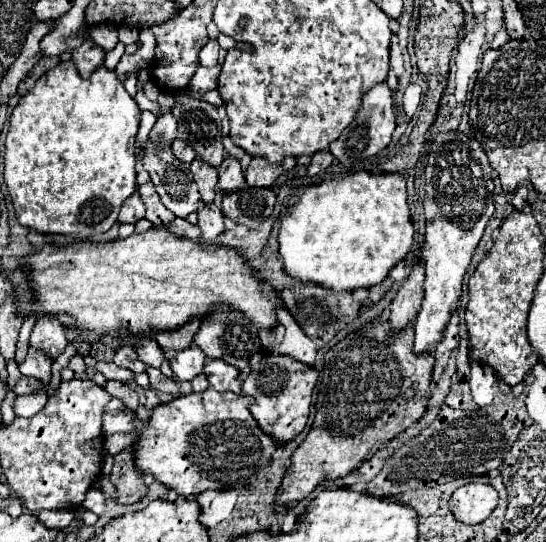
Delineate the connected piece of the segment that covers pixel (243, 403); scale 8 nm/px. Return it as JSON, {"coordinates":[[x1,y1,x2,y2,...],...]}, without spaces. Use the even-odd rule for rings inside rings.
{"coordinates":[[208,387,206,391,202,391,202,393,190,393,190,395,180,395,180,397,176,397,176,399,172,399,172,401,168,401,168,403,164,403,164,405,156,405,154,409,152,409,152,415,150,415,150,419,148,419,148,423,144,423,142,427,140,427,140,431,138,431,138,427,132,423,132,419,134,419,134,411,130,411,120,399,116,399,116,397,112,397,110,399,110,403,106,405,106,409,104,409,104,419,102,419,102,431,104,433,136,433,136,439,134,439,134,443,132,443,132,447,134,447,134,465,136,465,136,469,142,473,142,475,154,475,154,479,156,481,160,481,162,485,166,485,166,487,170,487,170,489,174,489,178,495,182,495,182,497,188,497,188,495,198,495,198,493,202,493,202,491,206,491,206,489,238,489,238,487,248,487,248,485,254,485,256,483,256,477,258,477,258,473,262,471,262,467,264,465,268,465,268,461,270,461,270,457,272,457,272,453,276,451,276,445,274,445,274,441,272,439,268,439,268,435,258,427,258,423,254,421,254,417,250,415,250,411,248,411,248,407,250,407,250,403,252,403,252,399,250,397,244,397,244,395,236,395,236,393,230,393,230,391,226,391,226,393,220,393,220,391,216,391,216,389,212,389,212,387]]}

